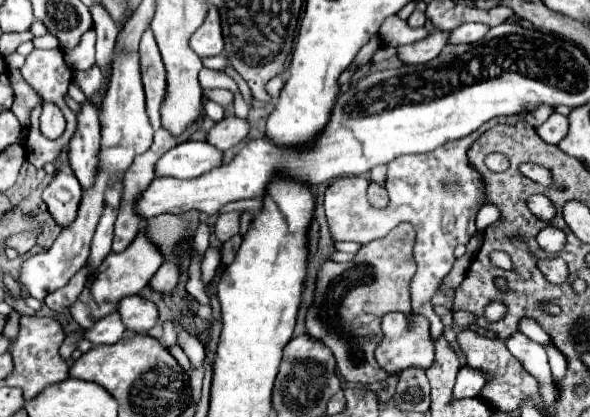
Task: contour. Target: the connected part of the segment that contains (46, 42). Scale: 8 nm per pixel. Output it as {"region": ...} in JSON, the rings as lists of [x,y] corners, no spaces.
{"region":[[[47,33],[43,37],[35,37],[33,43],[35,43],[35,47],[41,47],[41,49],[59,49],[61,47],[59,41],[57,41],[57,37],[51,35],[51,33]]]}

